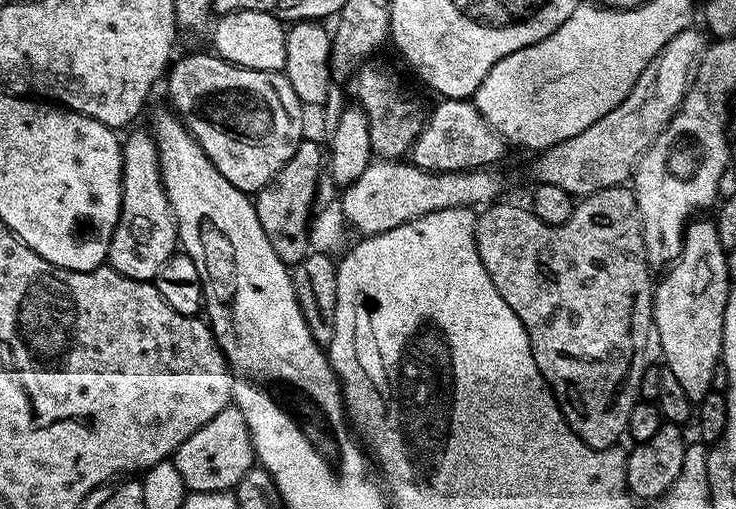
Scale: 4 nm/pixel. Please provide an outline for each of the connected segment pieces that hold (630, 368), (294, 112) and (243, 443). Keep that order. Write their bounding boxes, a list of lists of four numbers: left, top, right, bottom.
[[476,186,654,448],[166,52,305,194],[174,406,254,493]]

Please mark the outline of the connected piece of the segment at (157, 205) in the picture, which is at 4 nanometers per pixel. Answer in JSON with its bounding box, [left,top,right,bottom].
[106,130,177,282]

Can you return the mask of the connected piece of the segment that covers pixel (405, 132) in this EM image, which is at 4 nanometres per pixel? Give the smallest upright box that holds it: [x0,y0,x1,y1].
[346,62,426,160]

